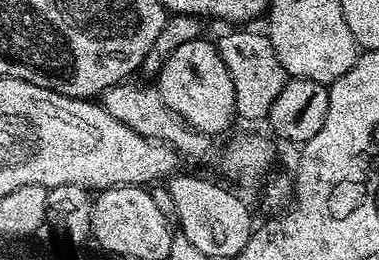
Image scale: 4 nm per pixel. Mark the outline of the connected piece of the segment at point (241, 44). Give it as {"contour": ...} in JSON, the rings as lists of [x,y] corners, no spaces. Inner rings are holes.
{"contour":[[[252,27],[233,29],[236,30],[226,34],[221,41],[217,40],[215,46],[222,55],[222,63],[226,63],[226,71],[230,71],[230,79],[234,83],[236,115],[241,122],[263,122],[270,107],[274,107],[274,99],[278,99],[282,92],[286,74],[282,63],[278,63],[278,55],[274,55],[270,39],[263,32],[255,33]]]}

